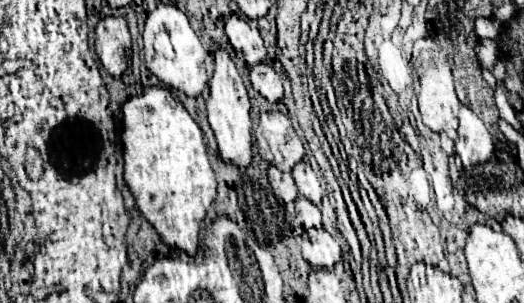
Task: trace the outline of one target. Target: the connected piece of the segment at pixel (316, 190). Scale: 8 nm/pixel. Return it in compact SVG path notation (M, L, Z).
M300 161L300 163L292 169L292 175L294 175L294 181L296 181L296 185L298 185L300 195L304 195L304 197L306 197L308 201L312 201L314 205L320 205L322 195L324 195L324 189L322 189L320 179L318 179L316 173L312 171L310 163Z

